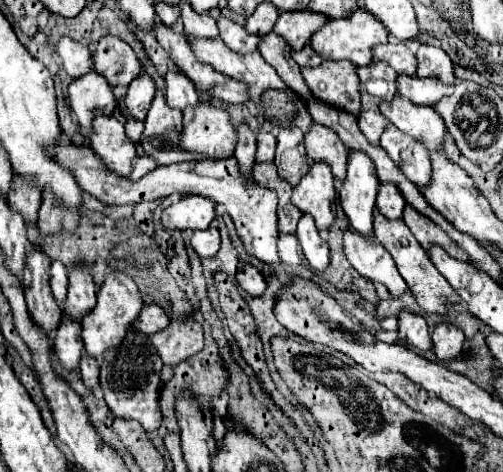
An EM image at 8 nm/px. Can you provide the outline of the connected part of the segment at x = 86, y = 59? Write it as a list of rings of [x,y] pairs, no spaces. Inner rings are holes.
[[[61,39],[57,43],[57,53],[63,59],[65,71],[71,77],[83,77],[93,69],[93,55],[91,49],[83,43],[77,43],[73,39]]]

